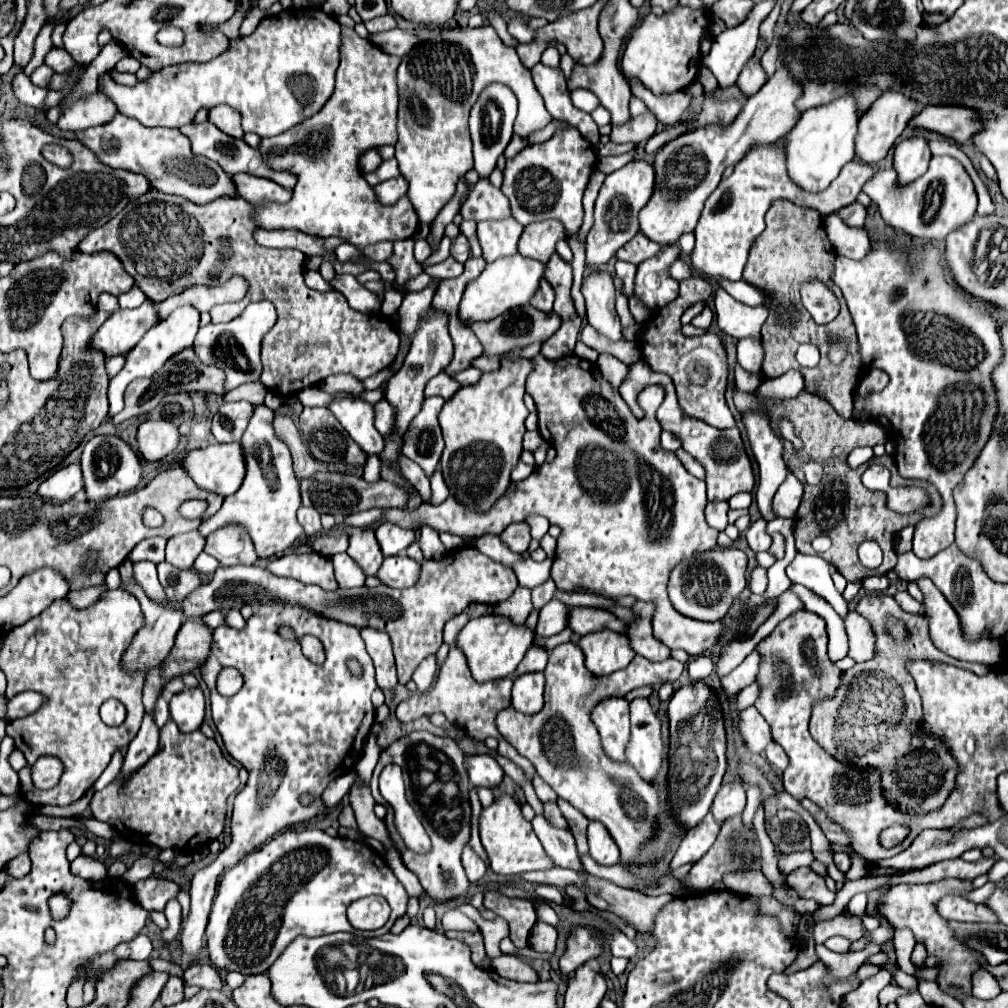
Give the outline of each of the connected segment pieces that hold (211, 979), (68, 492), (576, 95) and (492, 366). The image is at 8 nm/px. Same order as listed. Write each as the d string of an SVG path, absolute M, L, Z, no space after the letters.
M194 964L194 966L186 968L184 984L198 986L198 988L222 988L222 978L218 976L218 970L214 966Z
M68 464L64 468L60 468L58 472L54 472L50 478L46 478L40 484L38 494L52 502L66 502L82 488L84 488L84 484L82 484L80 464Z
M578 88L572 92L572 102L576 108L580 108L584 112L592 112L600 106L600 100L596 98L596 94L590 90L584 90L584 88Z
M480 356L480 358L476 358L476 360L472 362L472 366L480 368L482 372L496 372L496 368L500 366L500 362L498 362L498 358L488 358L488 356Z

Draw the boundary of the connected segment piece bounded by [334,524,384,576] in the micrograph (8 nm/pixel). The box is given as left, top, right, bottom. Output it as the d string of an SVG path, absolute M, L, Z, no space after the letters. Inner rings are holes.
M334 524L334 530L348 534L350 546L346 552L350 554L350 558L354 558L362 566L362 570L368 576L374 576L384 560L382 550L378 548L378 540L374 536L374 530L354 528L354 526L346 526L346 524Z

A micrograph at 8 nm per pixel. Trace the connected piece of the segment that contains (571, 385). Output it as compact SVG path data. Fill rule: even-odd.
M538 354L532 358L532 364L534 370L526 380L526 392L536 402L538 428L542 438L558 448L556 458L550 464L534 468L526 480L512 482L506 494L484 514L466 510L454 496L448 496L444 504L422 504L416 512L404 512L400 508L388 510L382 522L392 520L402 528L430 524L438 532L450 532L462 538L478 538L482 534L502 534L508 524L522 522L532 514L532 510L540 510L540 516L548 518L550 524L562 528L550 572L560 592L582 592L584 588L609 598L632 595L638 600L652 600L656 604L652 626L654 636L660 642L664 642L670 650L684 650L690 656L700 656L700 652L714 652L716 646L720 646L720 638L726 630L724 622L706 624L694 618L686 618L674 610L666 594L668 574L680 560L690 558L696 552L716 548L718 532L704 520L706 482L690 476L674 452L662 450L658 444L658 436L662 432L658 420L654 420L654 416L644 416L642 420L632 416L618 390L610 388L610 384L598 372L596 364L582 360L576 354L554 362Z

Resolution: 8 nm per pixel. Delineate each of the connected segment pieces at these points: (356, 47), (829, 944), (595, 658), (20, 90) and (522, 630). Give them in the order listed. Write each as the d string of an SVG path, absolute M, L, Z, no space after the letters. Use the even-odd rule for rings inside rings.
M342 28L340 66L336 72L336 90L324 108L296 128L274 137L263 138L258 146L274 170L298 176L292 198L286 204L254 204L254 224L264 230L302 230L316 236L336 236L356 248L378 242L396 242L410 238L418 230L418 216L410 200L400 198L394 206L382 206L374 198L372 186L364 180L358 158L374 148L392 144L398 138L398 56L384 54L370 40L360 38L354 30ZM274 148L275 155L271 154ZM292 148L298 152L292 152Z
M832 936L824 942L824 946L832 952L848 952L850 950L850 940L846 940L842 936Z
M600 630L580 636L578 646L584 652L586 668L596 676L606 676L622 670L636 656L636 652L630 648L630 640L626 640L626 634L612 630Z
M16 74L16 78L14 78L14 94L18 96L18 100L22 104L28 104L28 106L34 106L36 110L46 112L44 100L48 96L48 88L34 86L26 74Z
M488 614L488 616L470 620L470 624L466 624L466 628L462 628L462 632L458 634L456 646L466 654L472 676L478 682L488 682L488 680L498 680L498 678L506 678L508 674L514 674L526 650L532 646L534 634L536 632L526 624L514 624L510 618Z

